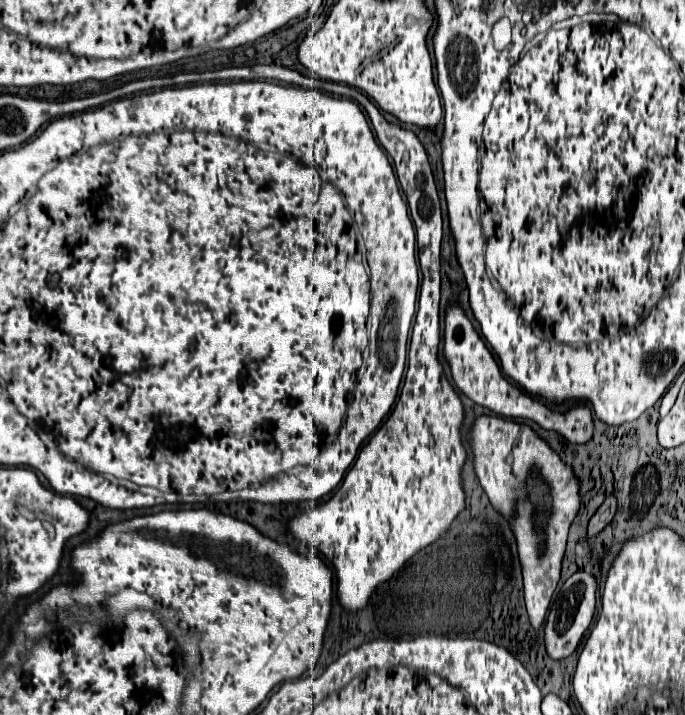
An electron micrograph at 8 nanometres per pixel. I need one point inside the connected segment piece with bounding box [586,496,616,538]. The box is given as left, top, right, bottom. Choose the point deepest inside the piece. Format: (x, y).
(605, 513)

